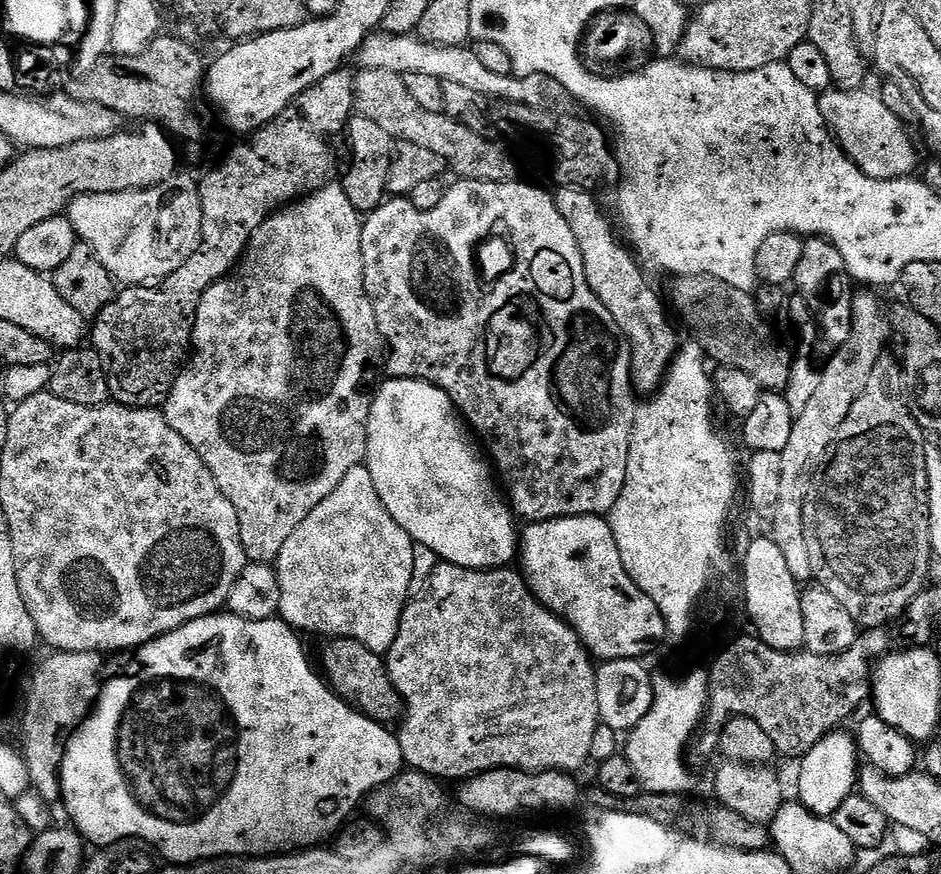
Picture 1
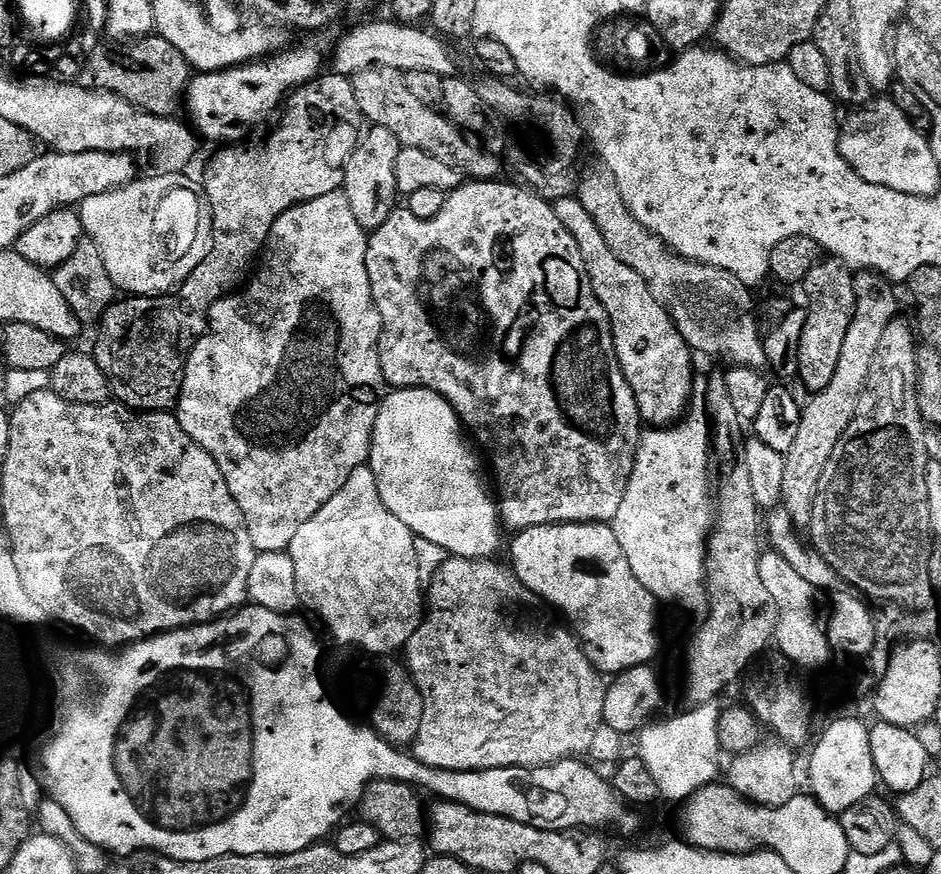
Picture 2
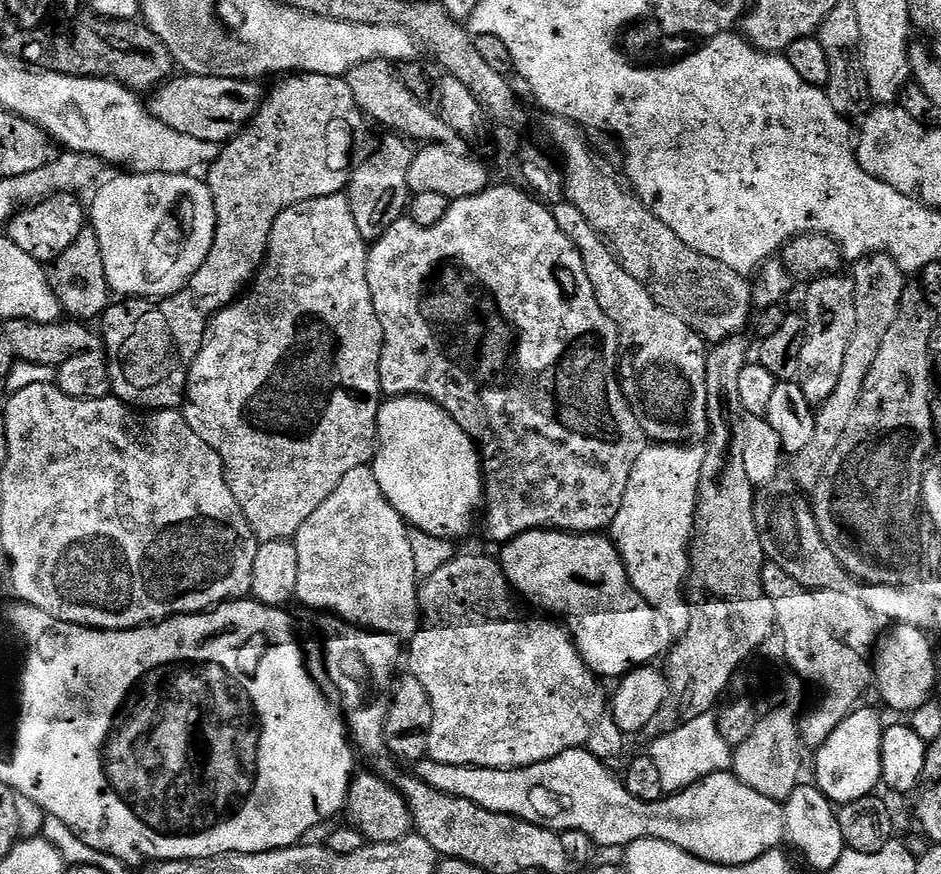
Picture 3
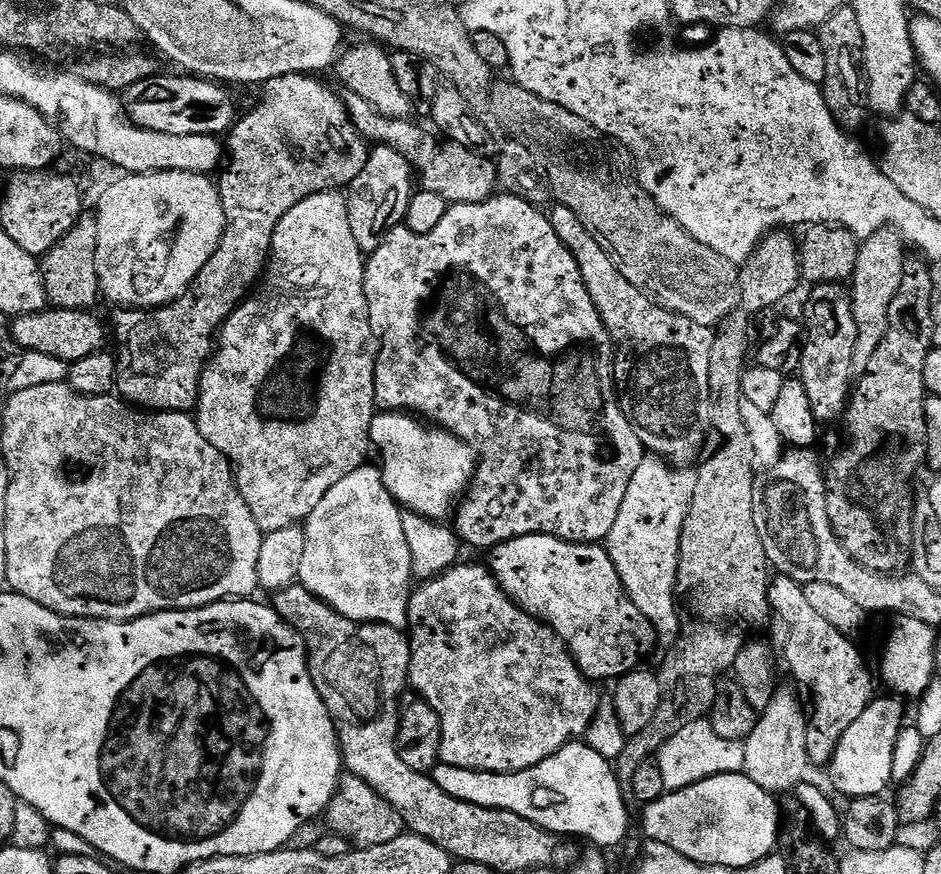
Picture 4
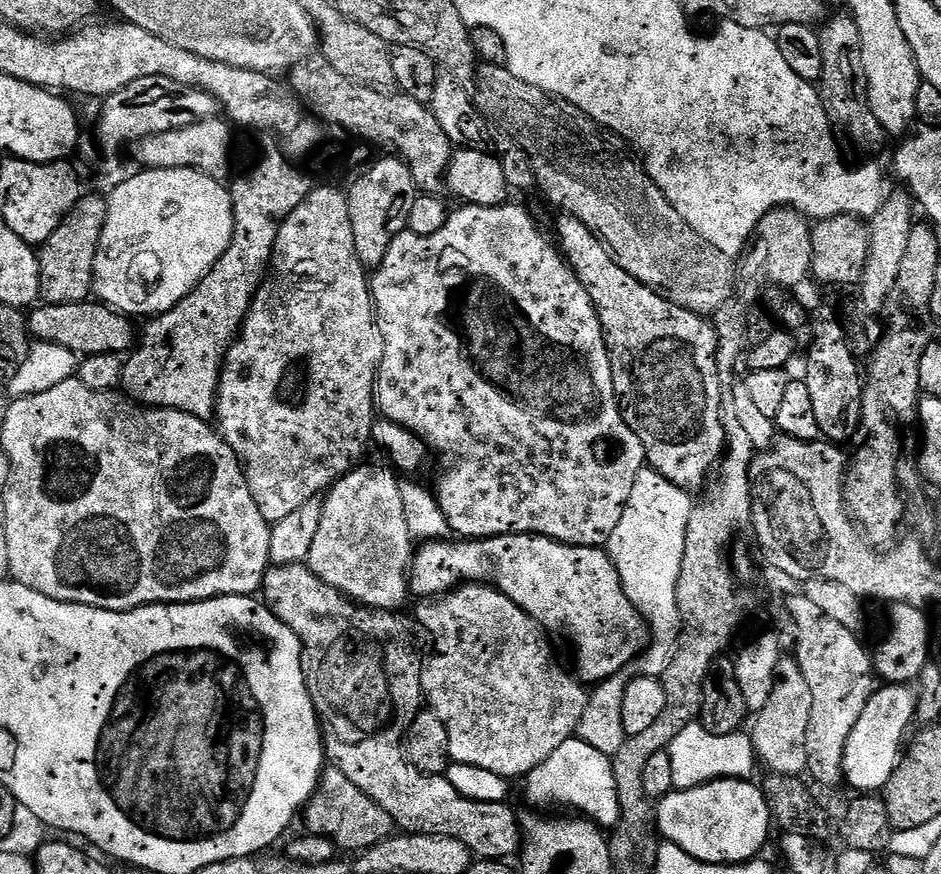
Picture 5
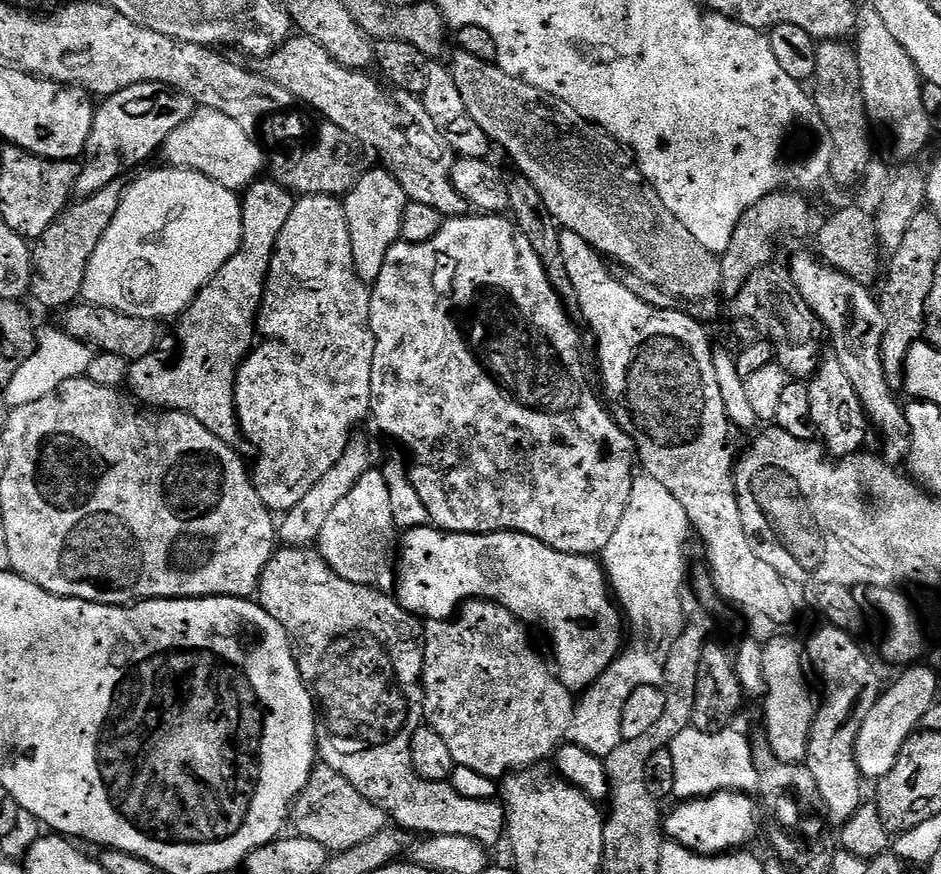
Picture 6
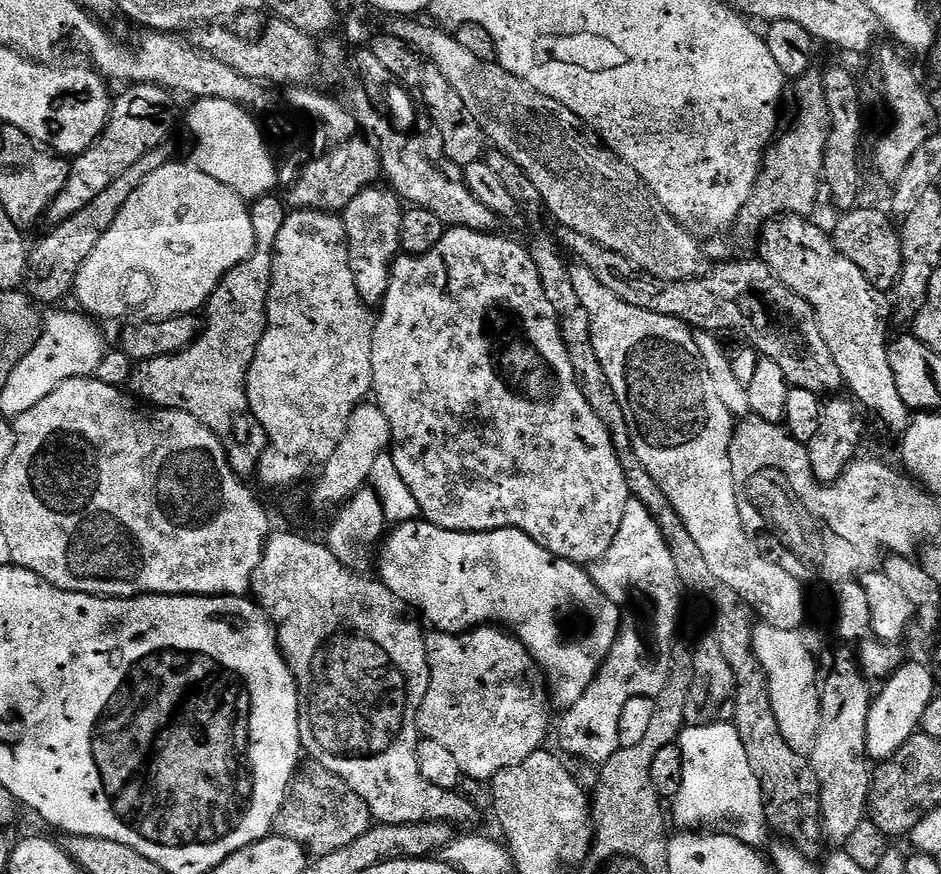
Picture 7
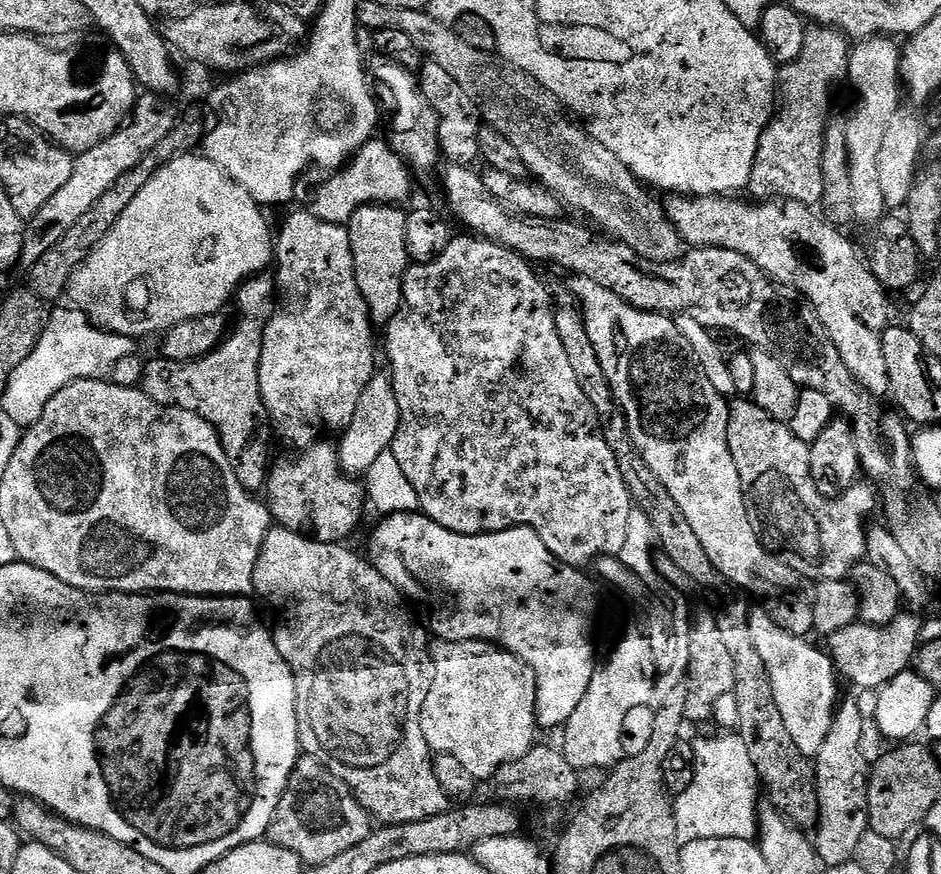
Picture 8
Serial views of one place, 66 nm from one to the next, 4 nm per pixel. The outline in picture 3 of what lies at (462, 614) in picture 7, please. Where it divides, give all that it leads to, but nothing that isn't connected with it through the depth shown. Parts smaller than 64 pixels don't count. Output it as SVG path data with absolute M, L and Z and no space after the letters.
M551 530L523 532L521 536L515 536L514 539L503 545L503 547L499 549L499 552L498 559L500 561L500 569L504 572L504 577L508 580L509 585L511 585L517 593L520 591L530 603L537 604L540 608L545 608L545 610L540 609L545 613L551 614L556 618L565 616L565 618L568 619L568 621L566 621L568 635L571 636L573 642L576 644L578 654L586 662L586 666L593 674L595 674L595 676L597 676L597 678L605 678L604 676L616 676L615 678L623 678L627 676L629 672L633 672L634 669L651 665L653 661L655 661L652 659L654 659L660 652L660 620L656 617L659 616L657 609L653 608L652 605L647 604L647 602L642 598L642 594L638 594L634 590L634 586L628 577L626 566L620 557L620 551L616 549L616 545L612 543L611 539L609 539L607 535L554 532Z

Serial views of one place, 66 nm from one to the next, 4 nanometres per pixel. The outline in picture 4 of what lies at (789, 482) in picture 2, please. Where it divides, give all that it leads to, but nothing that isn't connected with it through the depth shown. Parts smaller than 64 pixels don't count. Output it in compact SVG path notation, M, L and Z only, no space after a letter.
M891 228L878 230L870 238L860 244L858 262L854 266L854 274L850 281L852 294L852 309L856 323L856 341L852 358L852 375L860 377L870 366L870 357L878 350L882 338L886 338L886 330L890 322L890 302L894 302L894 294L898 294L898 286L902 282L906 245L897 232Z

